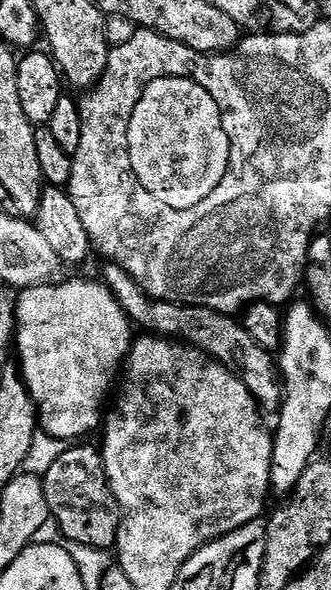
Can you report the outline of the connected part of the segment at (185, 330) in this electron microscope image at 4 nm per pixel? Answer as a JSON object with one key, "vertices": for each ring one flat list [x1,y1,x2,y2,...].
{"vertices":[[107,263,104,266,102,284,106,285,108,291,117,299,119,306,138,328,140,325,148,334,194,347,210,357,212,361,234,367,249,387,249,391,260,402,280,400,281,385,277,380,277,361,272,350,261,347,261,343,257,343,257,339,249,335,247,328,240,322,239,325,235,322,236,318,232,314,218,313,217,310,209,307,178,305,153,299,120,265]]}

